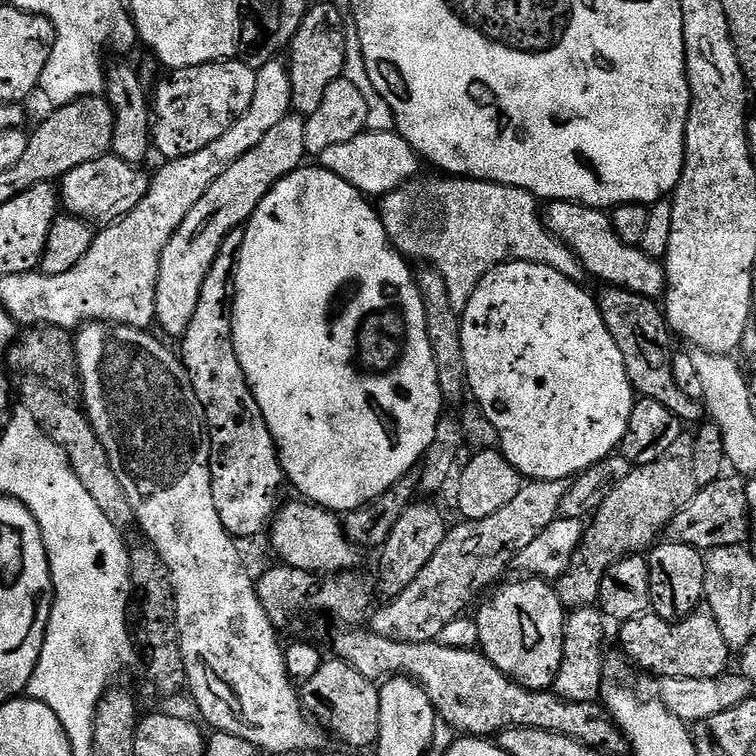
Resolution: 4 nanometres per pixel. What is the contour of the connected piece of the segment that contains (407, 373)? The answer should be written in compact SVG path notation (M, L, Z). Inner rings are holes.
M302 166L296 172L291 172L286 178L278 181L268 191L266 198L262 198L258 210L254 210L254 214L248 219L244 228L242 250L236 258L236 275L234 277L236 295L232 298L232 341L234 342L234 350L238 354L240 369L246 374L248 387L251 388L252 396L258 402L258 406L262 410L262 418L270 430L272 440L276 443L276 458L280 461L280 468L284 471L287 483L293 484L301 492L299 495L305 501L311 502L319 508L328 509L329 512L343 514L352 512L363 504L369 504L371 500L377 500L382 493L390 490L390 486L394 486L394 482L398 482L402 477L409 475L423 461L424 452L436 438L436 427L440 425L442 419L440 411L446 408L446 401L438 386L438 366L434 366L434 350L430 350L430 338L426 338L426 310L422 306L422 298L414 279L413 269L408 269L409 261L401 256L393 248L392 243L388 241L388 235L380 221L379 211L373 205L372 208L368 205L371 204L369 197L358 191L354 186L350 186L350 182L342 182L342 178L338 178L338 174L330 174L330 170L319 166L308 167Z

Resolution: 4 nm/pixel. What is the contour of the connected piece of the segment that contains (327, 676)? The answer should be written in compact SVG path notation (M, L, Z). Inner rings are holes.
M328 658L298 691L305 712L329 737L337 736L348 748L375 749L380 733L380 690L373 681L362 678L346 661Z

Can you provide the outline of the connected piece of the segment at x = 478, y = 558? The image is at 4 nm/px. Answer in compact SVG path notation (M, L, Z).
M533 480L521 486L518 495L507 506L502 506L502 510L497 510L496 513L481 520L464 520L457 528L449 527L441 546L434 552L430 562L427 562L426 566L423 566L422 570L418 572L414 582L410 583L402 594L398 594L396 598L380 606L384 608L378 609L379 607L377 607L371 613L371 631L376 632L382 638L390 638L394 642L402 644L436 642L439 634L450 625L450 622L463 617L469 611L467 608L472 603L474 603L473 605L477 603L476 596L486 586L492 583L495 585L498 582L496 580L501 576L502 570L515 561L516 554L524 550L526 546L530 546L530 543L542 534L542 530L546 530L546 526L550 526L550 522L557 520L562 506L562 498L566 498L568 486L569 481L567 480Z

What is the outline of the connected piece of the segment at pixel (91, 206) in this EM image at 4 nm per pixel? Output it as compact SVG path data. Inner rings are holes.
M99 156L90 162L82 162L82 166L74 166L58 181L58 200L63 211L69 216L79 216L87 224L93 226L107 226L116 223L148 192L150 183L149 173L144 173L143 167L122 162L122 158L113 156Z

